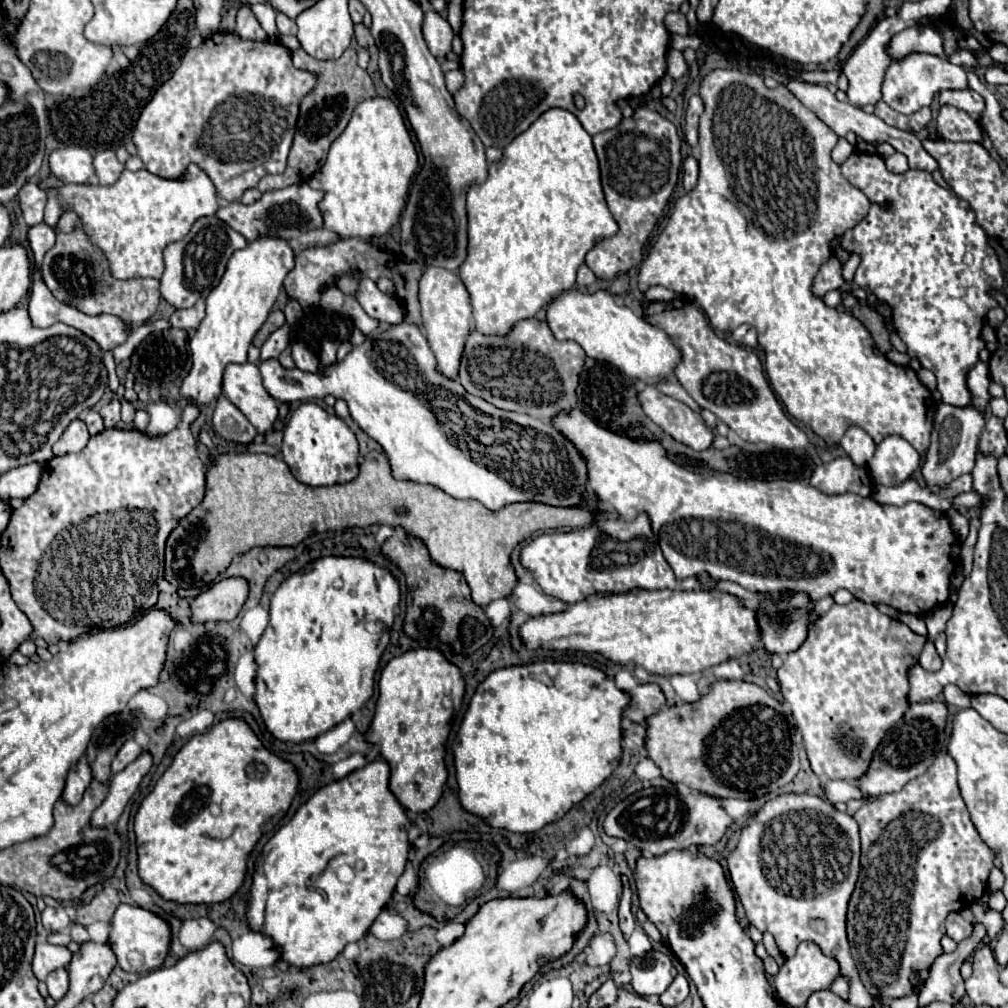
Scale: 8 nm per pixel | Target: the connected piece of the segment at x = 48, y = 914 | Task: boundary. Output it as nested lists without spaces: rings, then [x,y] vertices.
[[[47,907],[47,909],[41,913],[41,917],[43,917],[43,927],[45,927],[47,931],[51,931],[51,933],[55,933],[55,931],[65,931],[65,929],[69,927],[69,923],[71,923],[71,919],[69,919],[69,915],[65,913],[63,907],[59,907],[59,909]]]

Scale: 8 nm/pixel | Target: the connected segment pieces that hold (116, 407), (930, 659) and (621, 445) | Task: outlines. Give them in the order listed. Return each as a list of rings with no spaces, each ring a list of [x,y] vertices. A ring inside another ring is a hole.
[[[111,392],[111,395],[113,396],[112,401],[100,411],[106,428],[114,427],[121,420],[121,403],[117,394]]]
[[[927,641],[925,649],[923,649],[923,653],[921,653],[921,657],[919,657],[919,665],[921,665],[925,671],[939,671],[941,659],[939,659],[939,655],[937,655],[937,651],[935,651],[935,647],[933,647],[931,641]]]
[[[579,407],[567,411],[567,415],[555,415],[555,419],[551,419],[551,423],[553,423],[553,427],[559,427],[559,431],[563,431],[563,435],[567,439],[571,439],[571,443],[575,443],[575,447],[579,447],[579,453],[583,455],[583,459],[587,459],[589,487],[599,495],[599,499],[611,503],[623,519],[635,519],[635,515],[639,515],[639,513],[649,515],[651,529],[655,531],[655,537],[659,539],[663,557],[667,559],[667,563],[671,565],[671,569],[679,581],[693,577],[693,575],[697,577],[697,575],[707,573],[713,579],[727,579],[727,581],[739,583],[741,587],[745,587],[749,591],[805,593],[805,595],[809,595],[811,601],[819,601],[827,595],[833,595],[837,589],[847,589],[863,603],[891,605],[901,613],[913,613],[913,615],[925,615],[949,599],[949,579],[951,579],[953,569],[959,563],[953,557],[953,549],[959,545],[959,537],[953,531],[951,519],[947,513],[937,515],[937,511],[933,511],[931,507],[915,503],[915,501],[905,503],[905,505],[881,505],[873,497],[859,497],[859,495],[851,495],[851,493],[831,497],[811,485],[801,485],[797,481],[757,481],[757,479],[743,481],[743,479],[737,479],[729,473],[693,473],[693,471],[687,471],[679,465],[671,463],[671,459],[667,457],[667,451],[663,451],[663,447],[659,447],[659,443],[651,443],[649,439],[627,439],[627,435],[615,435],[615,431],[607,431],[605,427],[599,427],[595,421],[587,419],[587,415],[583,415],[583,411],[579,411]]]

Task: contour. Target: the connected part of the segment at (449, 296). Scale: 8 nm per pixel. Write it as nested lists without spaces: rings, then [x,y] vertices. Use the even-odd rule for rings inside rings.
[[[425,267],[419,279],[419,303],[427,341],[431,351],[435,353],[439,371],[447,377],[457,377],[463,345],[471,331],[471,299],[467,295],[467,289],[463,287],[463,281],[457,273],[451,273],[443,267]]]

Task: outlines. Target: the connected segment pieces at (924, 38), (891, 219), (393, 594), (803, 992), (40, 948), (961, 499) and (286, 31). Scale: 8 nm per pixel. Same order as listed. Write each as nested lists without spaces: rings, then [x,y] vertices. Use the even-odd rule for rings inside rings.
[[[909,27],[899,31],[895,39],[891,39],[891,47],[887,47],[887,55],[891,59],[905,59],[911,53],[929,53],[929,55],[943,55],[943,43],[935,29],[931,27]]]
[[[855,151],[841,165],[841,173],[871,201],[869,215],[843,235],[843,249],[861,257],[861,263],[855,271],[855,283],[859,287],[867,287],[871,293],[877,295],[879,301],[895,309],[891,313],[891,319],[897,329],[897,335],[907,345],[909,357],[917,359],[921,367],[935,373],[941,403],[953,407],[975,405],[967,385],[967,373],[973,365],[977,365],[979,351],[985,347],[981,335],[985,315],[989,309],[997,307],[997,301],[989,295],[989,291],[1003,289],[1003,273],[999,259],[989,247],[985,231],[975,221],[975,213],[969,209],[969,203],[959,199],[951,189],[937,185],[931,173],[909,169],[907,173],[895,175],[887,171],[885,161],[879,155]],[[885,201],[891,203],[889,211],[881,209]]]
[[[329,555],[329,557],[321,557],[321,559],[315,559],[313,563],[305,565],[303,569],[299,569],[297,573],[293,573],[289,579],[285,579],[277,591],[273,593],[271,597],[271,609],[269,609],[269,627],[265,629],[265,633],[261,635],[257,647],[255,647],[255,661],[259,665],[259,671],[257,671],[257,677],[255,677],[255,683],[257,683],[257,691],[255,691],[255,703],[265,719],[265,725],[267,729],[281,741],[295,741],[295,743],[301,743],[301,741],[307,741],[307,739],[313,739],[313,737],[319,737],[321,733],[329,731],[333,725],[341,723],[343,719],[351,717],[357,709],[361,709],[361,705],[373,695],[373,685],[375,685],[375,671],[379,667],[379,659],[389,643],[389,629],[393,625],[393,619],[395,619],[395,607],[399,605],[399,599],[401,599],[401,591],[399,591],[399,581],[397,577],[385,569],[385,567],[379,567],[375,565],[373,561],[369,559],[363,559],[363,557],[337,557],[337,555]]]
[[[805,941],[799,945],[795,957],[787,959],[783,963],[783,967],[779,969],[777,977],[775,977],[775,991],[777,991],[777,997],[785,1003],[785,1005],[791,1005],[791,1007],[801,1007],[807,1003],[809,995],[815,993],[815,991],[823,991],[823,989],[829,989],[831,983],[839,977],[839,961],[837,959],[831,959],[827,955],[823,955],[823,951],[819,951],[819,947],[811,941]]]
[[[37,943],[35,957],[33,957],[33,973],[39,981],[43,981],[51,971],[59,967],[69,967],[73,953],[67,947],[51,945],[51,943]]]
[[[974,490],[968,493],[959,493],[951,499],[953,505],[963,505],[963,507],[973,507],[973,505],[979,505],[979,495]]]
[[[277,13],[277,29],[281,35],[295,35],[295,31],[297,31],[295,21],[287,19],[287,15],[283,15],[283,13]]]

